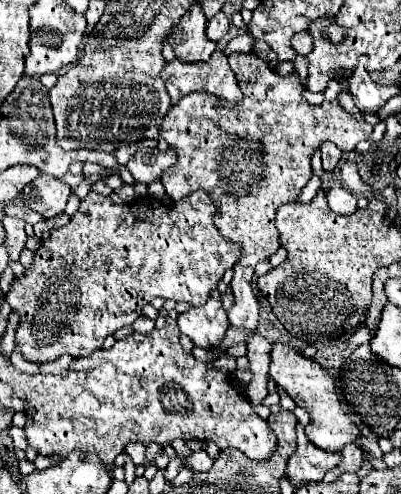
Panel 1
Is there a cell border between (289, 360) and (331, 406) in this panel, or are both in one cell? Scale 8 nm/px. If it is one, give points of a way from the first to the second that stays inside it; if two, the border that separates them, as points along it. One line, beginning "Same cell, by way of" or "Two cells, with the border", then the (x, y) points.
Same cell, by way of (308, 382)

